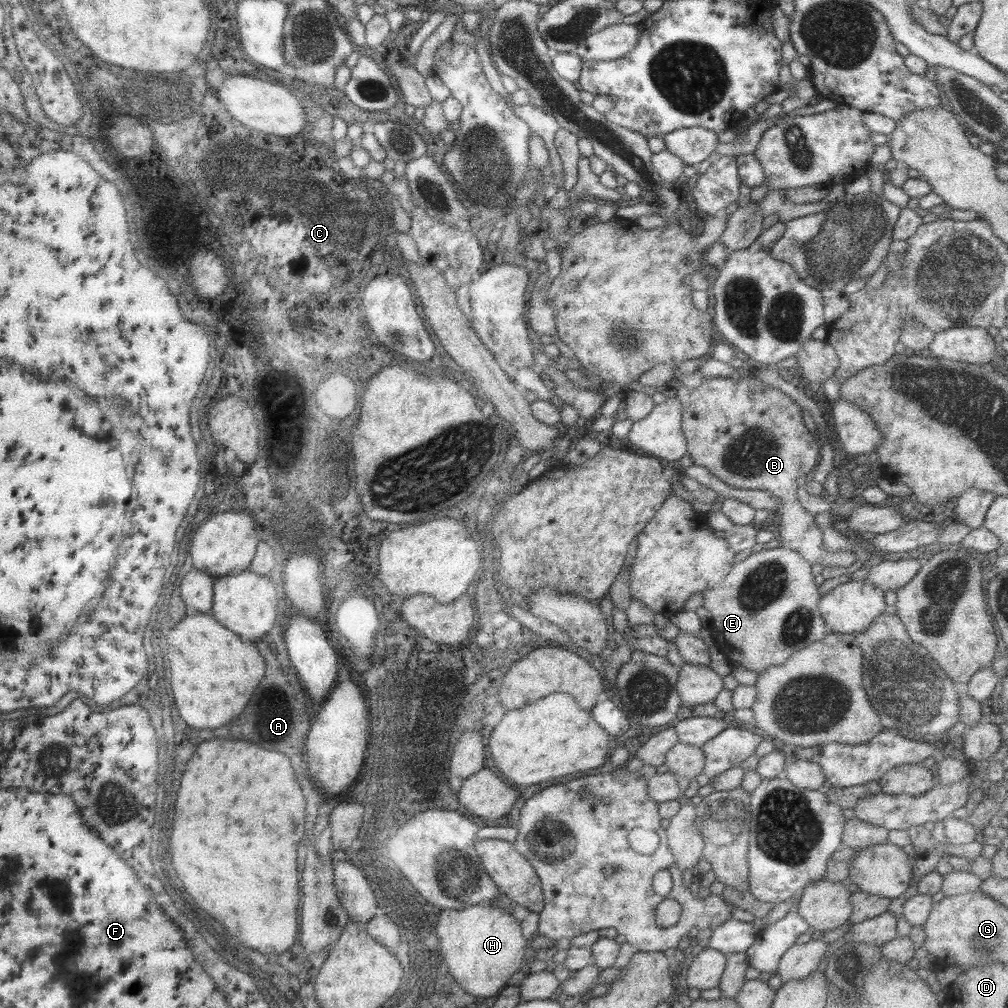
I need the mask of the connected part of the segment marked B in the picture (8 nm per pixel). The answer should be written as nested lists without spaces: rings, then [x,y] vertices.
[[[743,371],[732,378],[703,378],[698,387],[677,386],[675,400],[682,406],[681,432],[686,442],[686,454],[691,456],[693,465],[706,468],[715,478],[727,486],[743,490],[763,490],[776,498],[774,510],[778,520],[774,535],[779,546],[798,552],[807,564],[828,567],[844,567],[856,558],[849,547],[828,547],[822,543],[822,532],[813,522],[813,515],[805,512],[797,500],[795,480],[807,476],[814,469],[819,457],[818,441],[813,438],[802,421],[800,407],[785,394],[759,382],[754,376]]]

